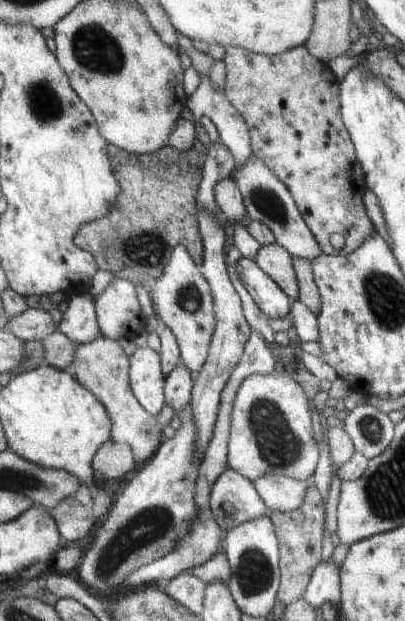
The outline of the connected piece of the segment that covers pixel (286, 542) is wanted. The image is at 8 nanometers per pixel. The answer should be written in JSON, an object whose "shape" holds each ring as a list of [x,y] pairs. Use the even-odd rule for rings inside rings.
{"shape":[[[314,483],[306,491],[306,499],[302,506],[291,512],[270,512],[269,516],[275,524],[275,531],[279,536],[279,600],[284,605],[303,599],[308,582],[320,563],[322,555],[322,531],[324,531],[325,501],[322,492]]]}

